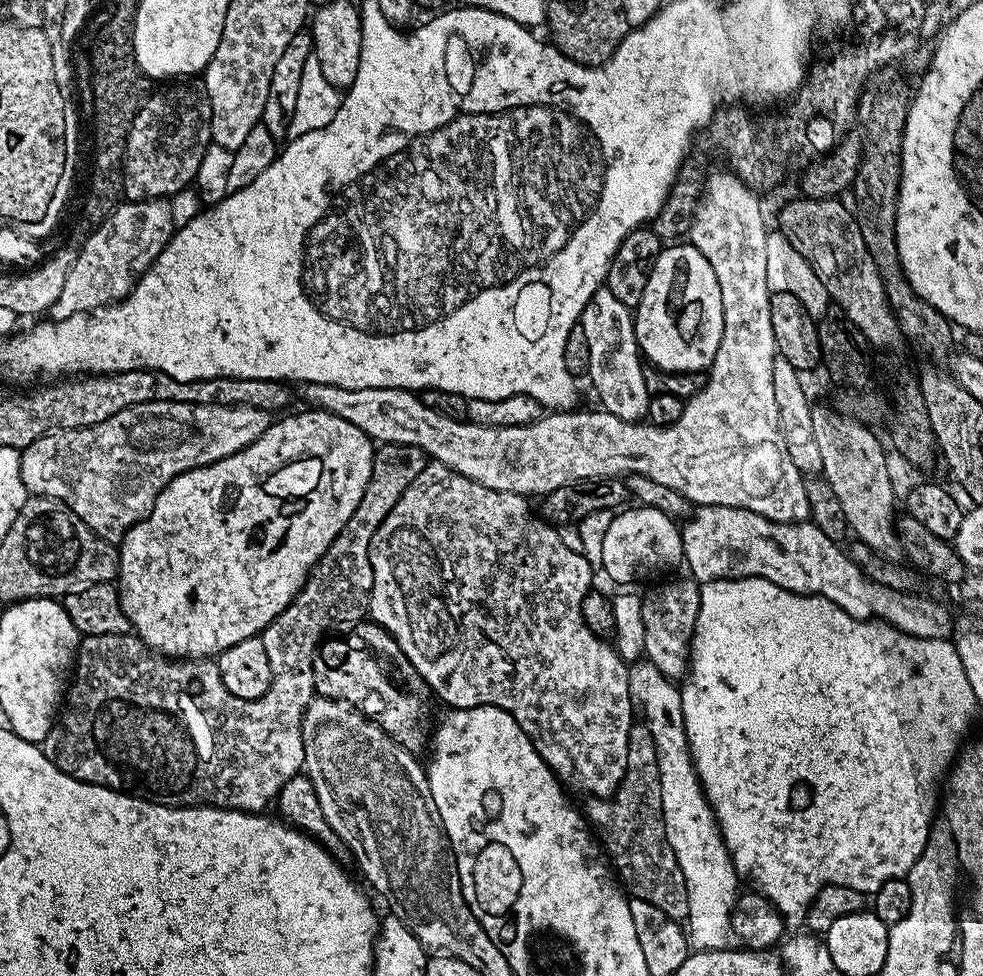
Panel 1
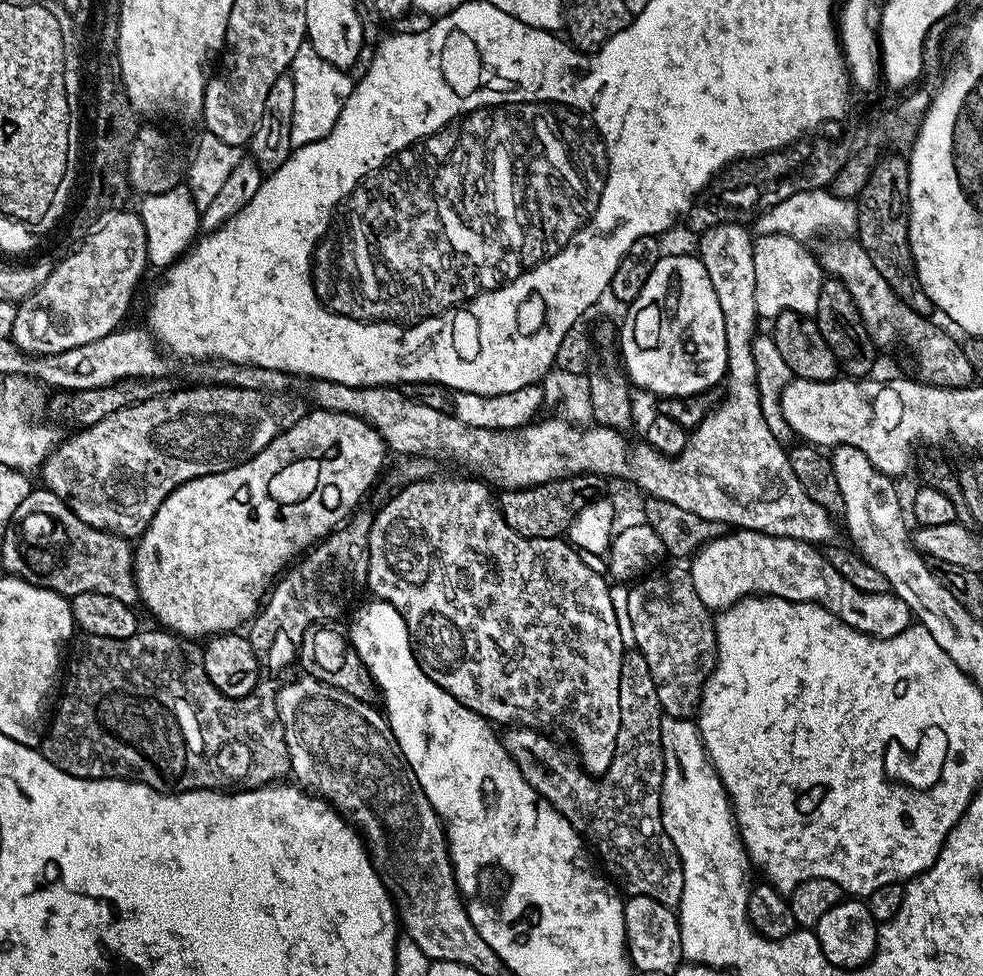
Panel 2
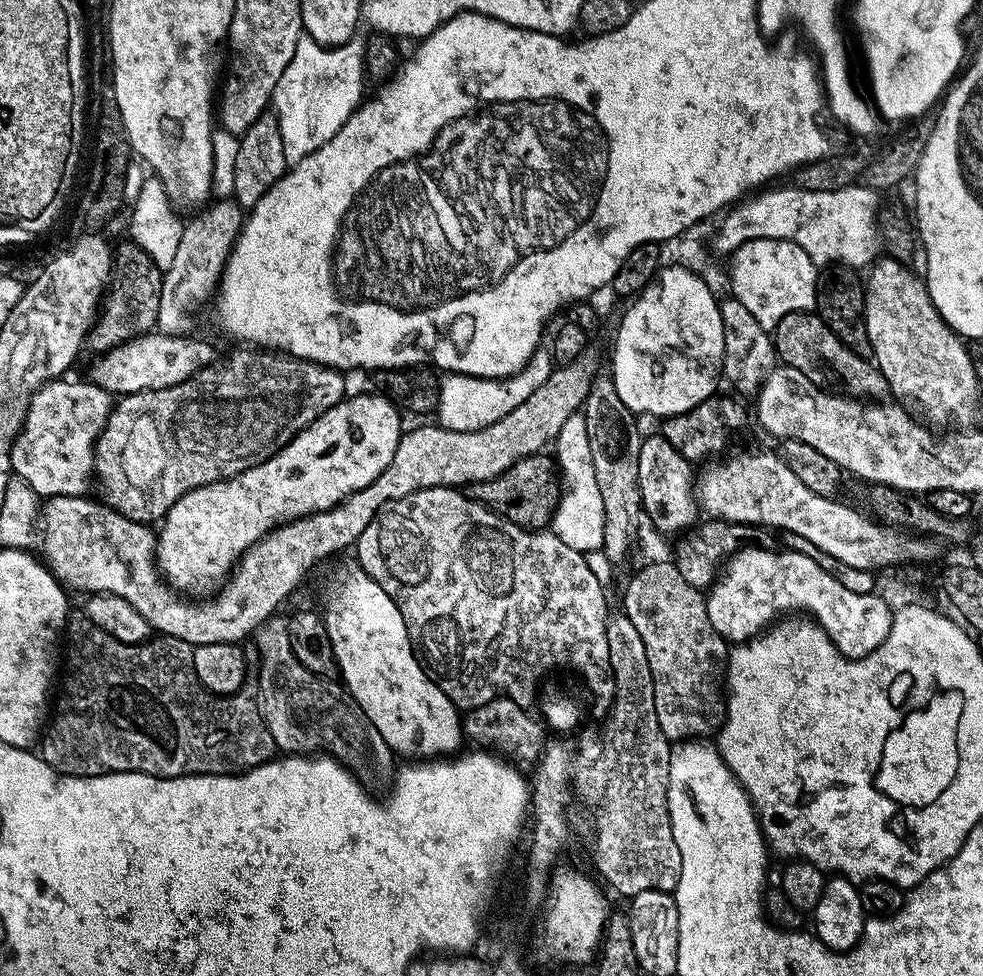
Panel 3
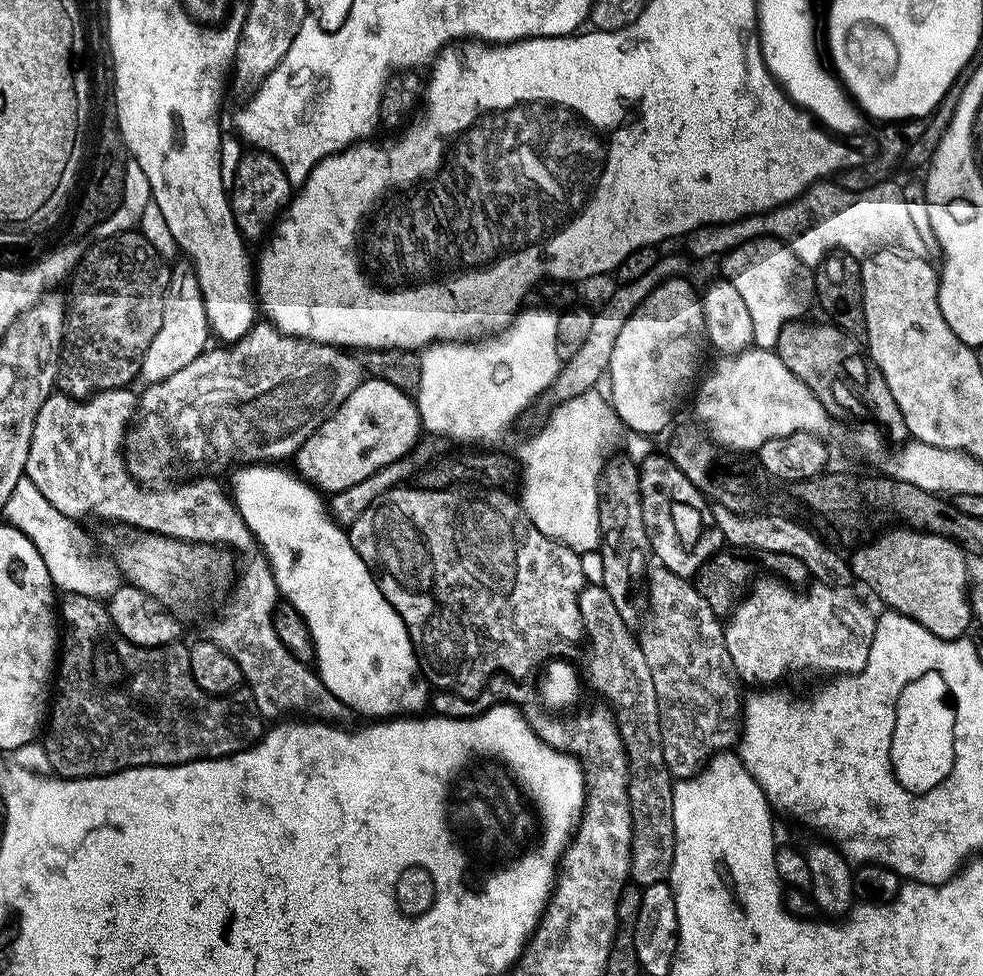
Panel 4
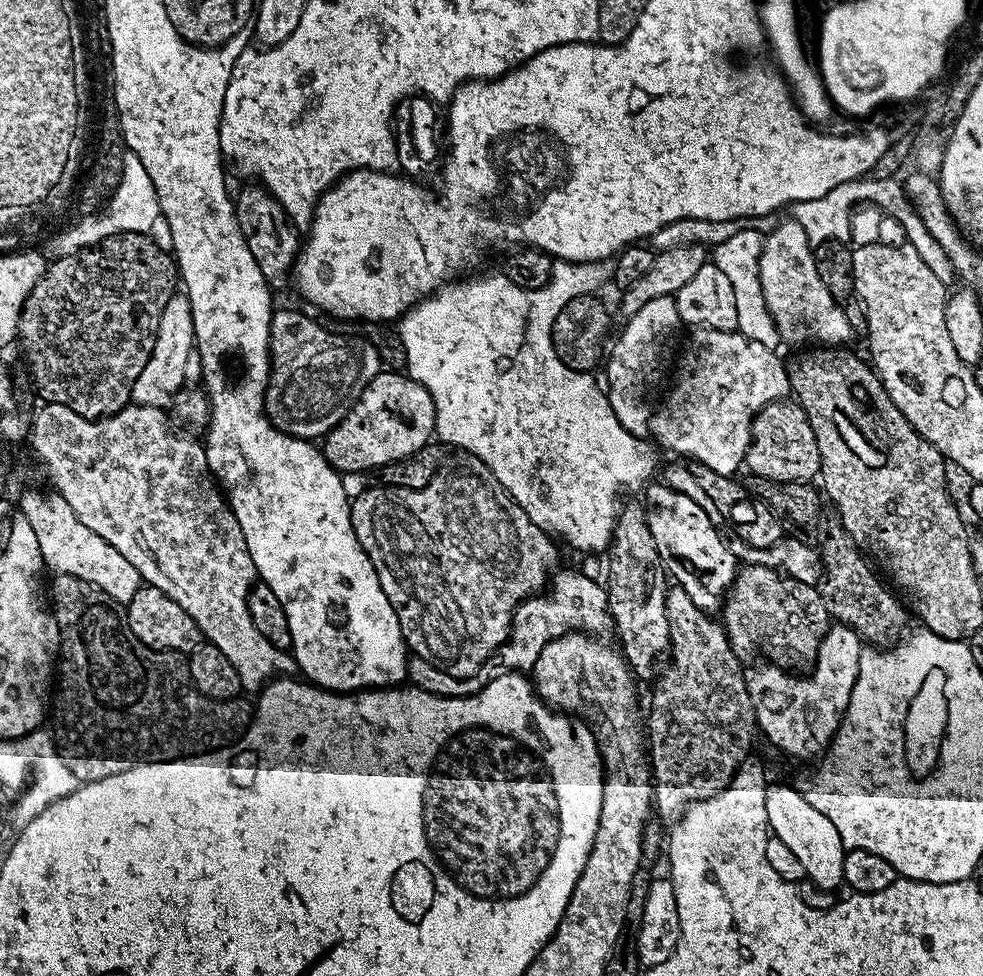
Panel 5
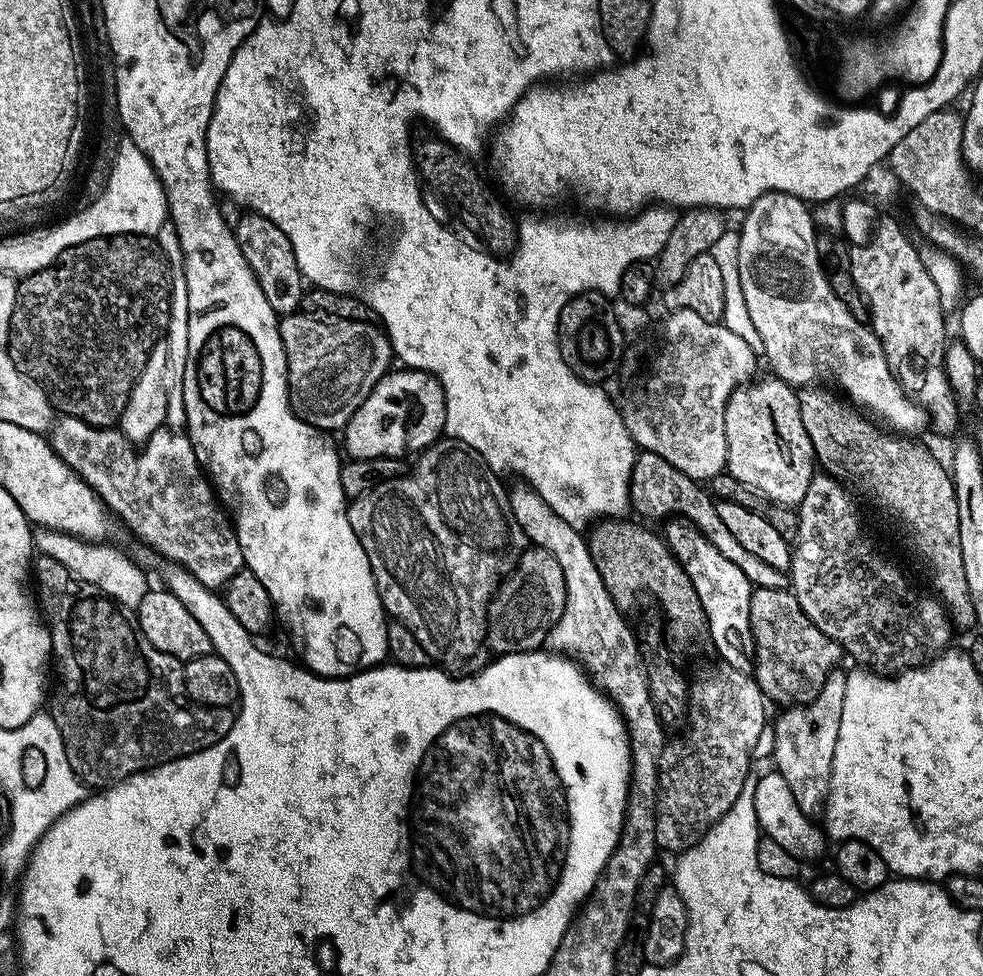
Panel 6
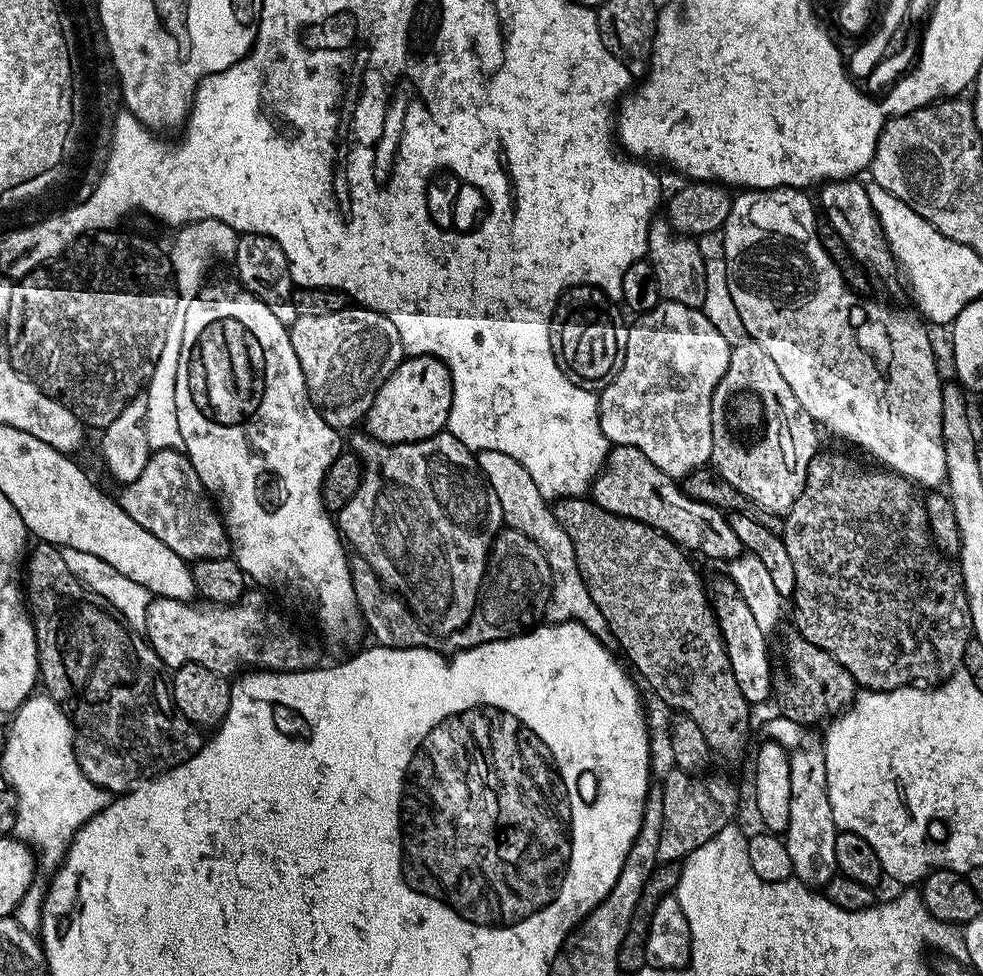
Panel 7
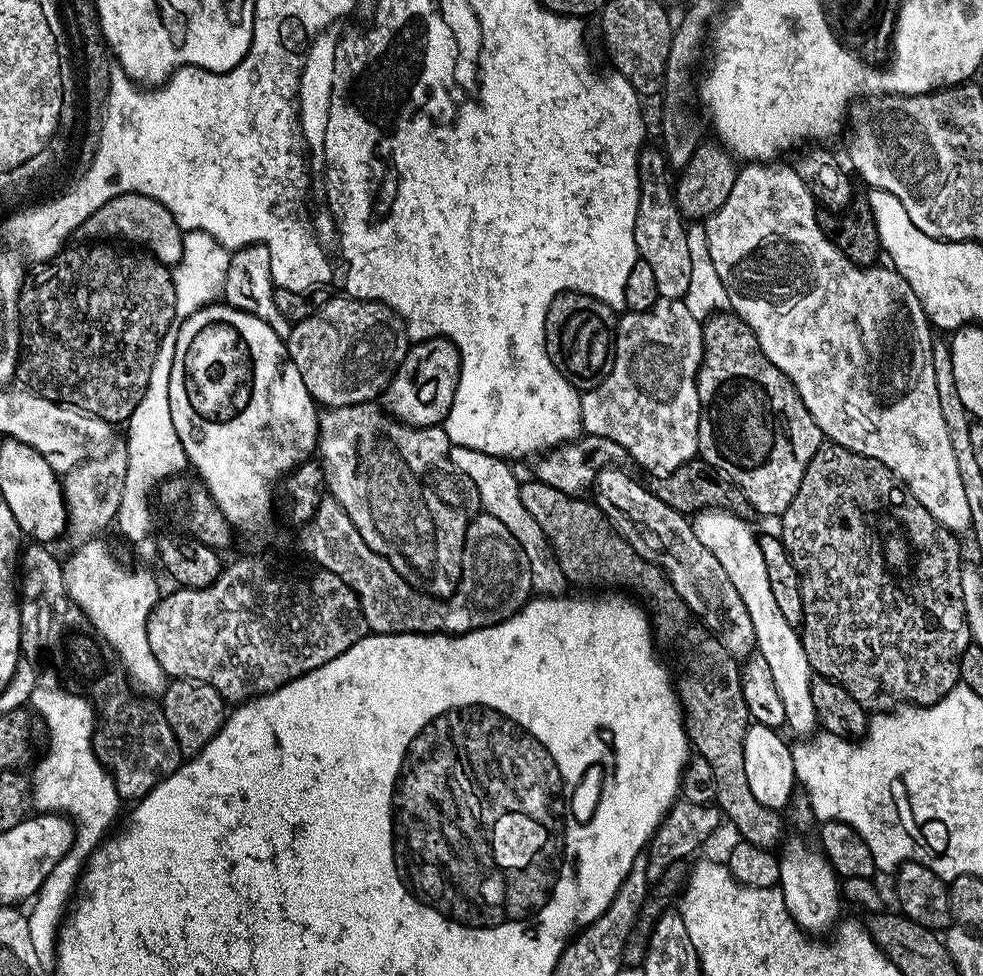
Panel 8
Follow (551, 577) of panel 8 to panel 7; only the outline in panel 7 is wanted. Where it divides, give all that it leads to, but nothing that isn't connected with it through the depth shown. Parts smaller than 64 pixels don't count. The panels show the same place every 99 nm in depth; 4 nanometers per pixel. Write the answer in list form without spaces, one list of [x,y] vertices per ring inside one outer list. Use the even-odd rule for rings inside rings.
[[[498,450],[479,453],[478,463],[481,476],[488,481],[488,487],[496,495],[498,506],[502,506],[503,523],[526,534],[526,538],[534,541],[542,550],[542,554],[546,554],[546,562],[552,571],[552,590],[546,609],[547,615],[552,615],[549,617],[556,622],[573,620],[586,626],[586,630],[590,630],[596,636],[603,637],[608,632],[608,623],[602,610],[594,606],[594,598],[590,598],[586,582],[582,582],[574,542],[570,542],[570,534],[562,530],[553,505],[538,490],[538,486],[534,486],[534,478],[530,478],[526,466],[510,458],[510,454],[498,454]]]

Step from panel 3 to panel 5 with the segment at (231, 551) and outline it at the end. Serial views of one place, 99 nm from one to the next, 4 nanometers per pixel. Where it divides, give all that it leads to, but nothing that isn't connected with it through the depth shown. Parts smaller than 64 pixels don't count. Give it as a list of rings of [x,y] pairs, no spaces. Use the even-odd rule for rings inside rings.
[[[381,370],[365,386],[335,428],[323,437],[322,451],[329,464],[341,474],[378,470],[382,465],[414,454],[433,439],[436,411],[432,396],[418,381],[396,370]]]

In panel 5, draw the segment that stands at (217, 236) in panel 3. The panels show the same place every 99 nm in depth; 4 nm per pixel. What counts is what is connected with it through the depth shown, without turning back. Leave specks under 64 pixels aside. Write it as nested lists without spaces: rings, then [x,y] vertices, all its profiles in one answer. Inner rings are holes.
[[[173,294],[170,302],[166,302],[166,310],[162,310],[154,350],[146,366],[142,366],[138,382],[134,382],[132,387],[132,400],[135,403],[162,409],[167,409],[173,403],[176,393],[185,387],[184,375],[188,372],[188,359],[193,359],[194,356],[195,338],[192,311],[187,295]]]

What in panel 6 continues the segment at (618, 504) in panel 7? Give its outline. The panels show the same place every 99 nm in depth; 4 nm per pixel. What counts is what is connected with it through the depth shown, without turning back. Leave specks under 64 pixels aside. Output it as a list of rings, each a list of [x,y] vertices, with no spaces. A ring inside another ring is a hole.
[[[641,451],[636,457],[630,474],[628,498],[633,509],[637,508],[642,515],[649,516],[652,520],[683,518],[689,524],[693,524],[709,542],[718,546],[718,550],[722,550],[722,554],[726,554],[726,558],[730,558],[730,562],[734,562],[734,566],[738,566],[738,570],[742,570],[742,574],[746,574],[746,578],[755,587],[788,588],[789,575],[778,571],[774,566],[766,566],[766,562],[762,562],[762,558],[756,558],[754,554],[750,554],[750,550],[743,549],[741,544],[735,540],[734,534],[730,534],[730,530],[726,530],[726,522],[722,522],[722,518],[718,518],[718,510],[713,497],[705,489],[704,493],[700,488],[703,487],[697,481],[682,474],[682,470],[670,466],[670,462],[666,462],[666,458],[658,458],[658,454],[653,452]]]

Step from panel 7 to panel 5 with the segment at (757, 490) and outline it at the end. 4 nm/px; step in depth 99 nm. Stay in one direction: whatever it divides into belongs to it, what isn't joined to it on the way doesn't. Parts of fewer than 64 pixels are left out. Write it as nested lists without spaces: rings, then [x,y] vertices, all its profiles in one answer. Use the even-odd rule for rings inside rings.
[[[791,399],[775,400],[761,412],[757,412],[752,420],[752,441],[748,443],[746,468],[751,475],[761,476],[767,480],[778,480],[781,484],[793,482],[812,482],[820,474],[820,455],[818,442],[814,442],[814,430],[810,430],[810,422],[799,404]]]

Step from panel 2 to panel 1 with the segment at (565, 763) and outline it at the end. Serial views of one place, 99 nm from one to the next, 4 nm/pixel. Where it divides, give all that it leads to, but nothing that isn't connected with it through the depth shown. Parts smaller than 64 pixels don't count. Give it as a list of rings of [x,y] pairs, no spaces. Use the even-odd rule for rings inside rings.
[[[636,722],[632,725],[626,774],[616,793],[607,798],[592,798],[587,802],[587,823],[594,829],[606,856],[608,851],[607,859],[627,895],[658,906],[658,910],[672,920],[687,921],[690,902],[686,878],[666,838],[666,826],[662,818],[662,782],[658,774],[654,738],[647,724]]]

